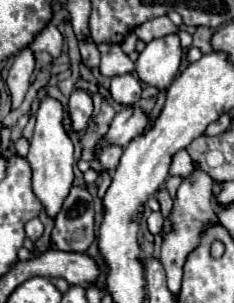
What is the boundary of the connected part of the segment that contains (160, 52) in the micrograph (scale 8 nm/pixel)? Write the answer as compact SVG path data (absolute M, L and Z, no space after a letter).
M167 35L167 37L153 39L151 43L147 43L145 51L135 61L135 71L137 71L139 79L143 83L155 85L159 89L157 103L149 115L151 125L155 123L155 119L159 117L159 113L165 105L165 91L171 85L173 77L177 75L181 59L183 59L183 49L179 45L179 37Z

